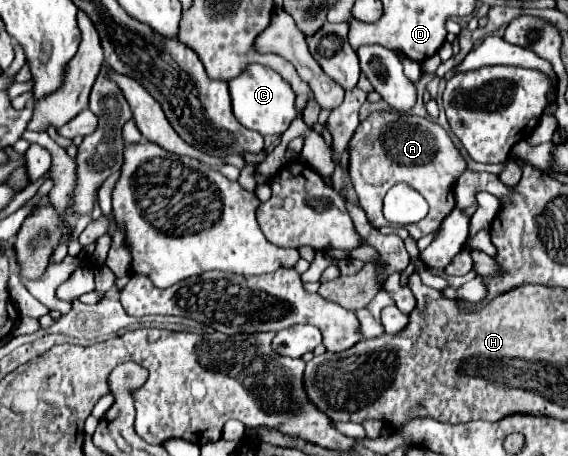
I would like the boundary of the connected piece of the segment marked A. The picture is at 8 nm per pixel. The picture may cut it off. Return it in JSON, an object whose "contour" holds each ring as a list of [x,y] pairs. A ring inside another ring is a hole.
{"contour":[[[372,112],[364,122],[360,122],[348,146],[350,146],[350,180],[358,194],[362,210],[366,212],[366,218],[374,228],[390,226],[382,214],[382,200],[384,194],[398,182],[406,182],[410,188],[420,192],[430,204],[430,214],[422,222],[404,226],[408,234],[414,240],[420,240],[422,236],[440,228],[442,220],[454,208],[454,184],[460,178],[460,174],[466,170],[466,160],[462,158],[462,154],[450,140],[448,132],[440,124],[432,122],[430,118],[412,116],[412,114]],[[372,156],[384,158],[390,164],[390,174],[380,184],[370,184],[362,176],[362,166]]]}

